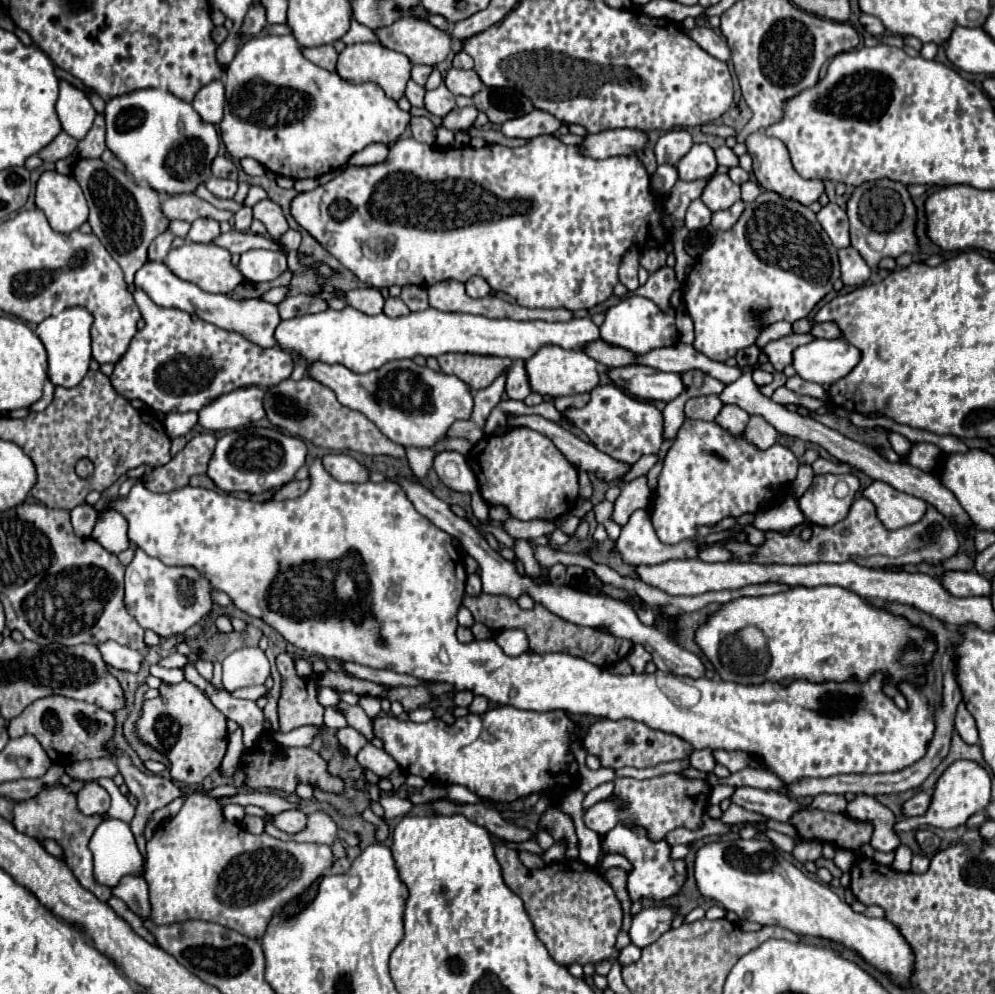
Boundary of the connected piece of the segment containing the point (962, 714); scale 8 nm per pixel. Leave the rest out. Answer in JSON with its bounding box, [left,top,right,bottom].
[956,701,978,743]

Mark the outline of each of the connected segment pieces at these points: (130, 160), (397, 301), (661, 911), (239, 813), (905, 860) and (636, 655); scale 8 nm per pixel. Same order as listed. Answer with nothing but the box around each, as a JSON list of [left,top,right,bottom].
[[106,89,220,193],[384,297,410,317],[628,907,674,949],[224,805,244,823],[892,845,912,871],[626,645,652,673]]

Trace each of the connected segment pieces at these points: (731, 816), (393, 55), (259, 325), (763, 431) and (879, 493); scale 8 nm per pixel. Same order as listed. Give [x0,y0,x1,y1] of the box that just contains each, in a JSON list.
[[720,805,768,825],[336,43,410,101],[136,263,282,347],[744,417,778,449],[864,481,928,529]]

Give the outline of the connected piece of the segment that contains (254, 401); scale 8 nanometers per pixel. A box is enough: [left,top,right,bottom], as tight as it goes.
[198,387,264,431]

